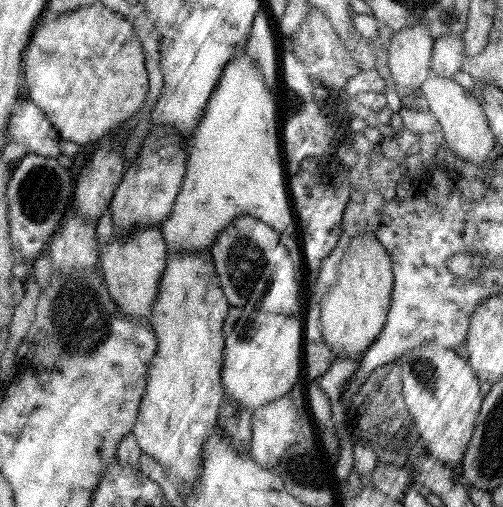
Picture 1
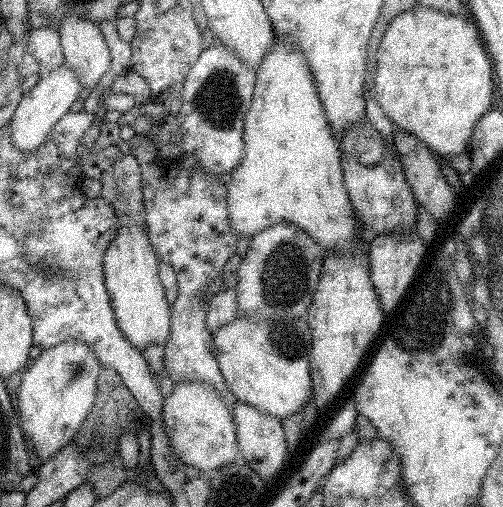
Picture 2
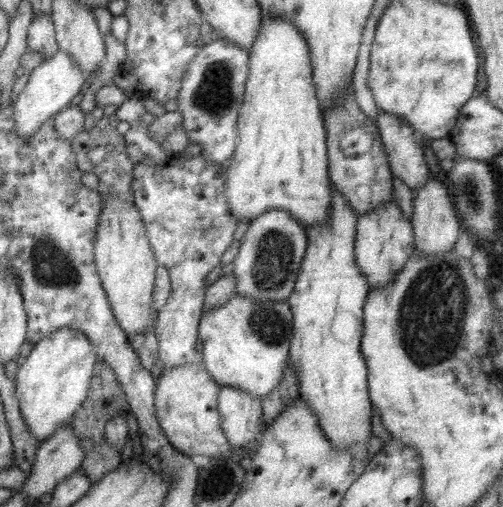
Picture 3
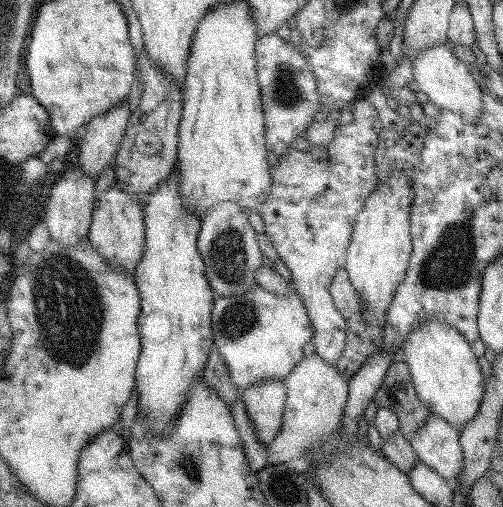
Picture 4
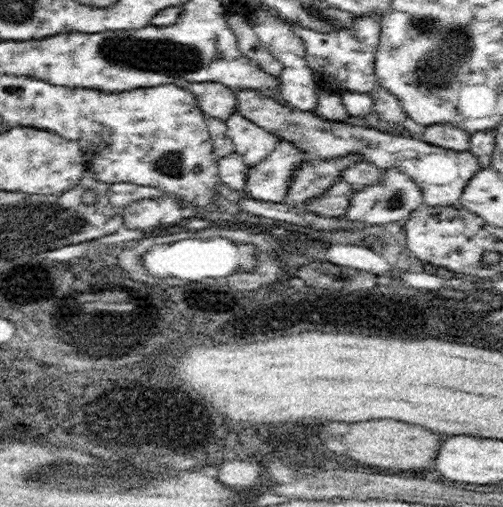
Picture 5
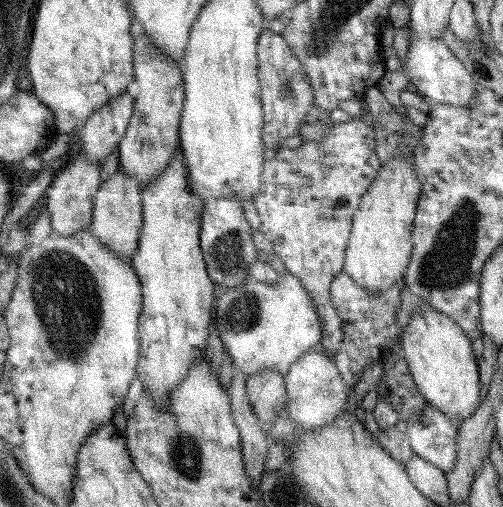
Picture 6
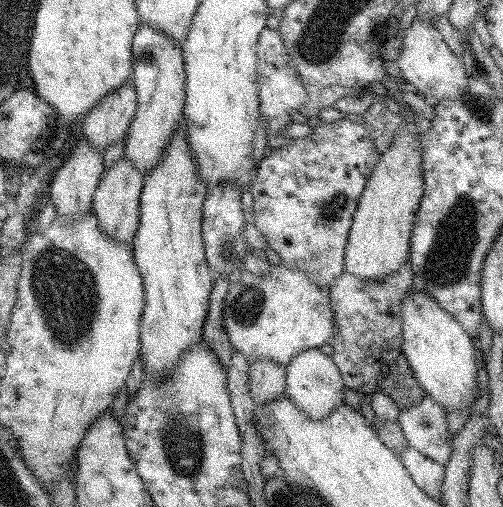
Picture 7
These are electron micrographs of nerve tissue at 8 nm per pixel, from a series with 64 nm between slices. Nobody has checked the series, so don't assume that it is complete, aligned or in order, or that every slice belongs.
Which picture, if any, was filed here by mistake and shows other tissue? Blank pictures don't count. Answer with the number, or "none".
5

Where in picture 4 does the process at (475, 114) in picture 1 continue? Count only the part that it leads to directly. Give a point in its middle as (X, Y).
(446, 82)

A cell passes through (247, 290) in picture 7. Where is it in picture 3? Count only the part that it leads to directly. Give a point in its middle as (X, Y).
(245, 342)

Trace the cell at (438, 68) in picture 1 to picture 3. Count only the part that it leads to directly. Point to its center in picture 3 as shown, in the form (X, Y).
(41, 38)

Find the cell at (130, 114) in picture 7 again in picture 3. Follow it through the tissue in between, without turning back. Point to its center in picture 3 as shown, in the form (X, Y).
(403, 154)

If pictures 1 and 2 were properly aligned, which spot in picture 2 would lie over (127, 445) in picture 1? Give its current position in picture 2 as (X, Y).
(366, 433)

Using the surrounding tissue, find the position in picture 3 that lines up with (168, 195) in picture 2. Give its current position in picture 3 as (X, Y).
(164, 192)

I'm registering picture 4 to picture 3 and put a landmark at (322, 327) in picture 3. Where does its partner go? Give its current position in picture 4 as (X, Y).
(180, 327)

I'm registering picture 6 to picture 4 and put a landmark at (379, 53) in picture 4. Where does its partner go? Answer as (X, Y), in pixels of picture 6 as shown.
(379, 53)

